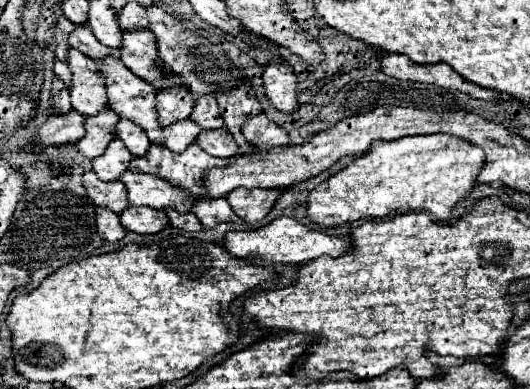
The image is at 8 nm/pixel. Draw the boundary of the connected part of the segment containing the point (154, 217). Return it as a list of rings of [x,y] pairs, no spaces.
[[[128,207],[124,213],[120,213],[120,221],[128,231],[142,235],[154,235],[168,227],[168,215],[152,207]]]

